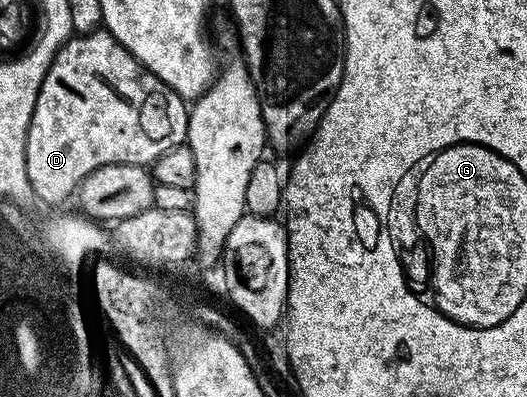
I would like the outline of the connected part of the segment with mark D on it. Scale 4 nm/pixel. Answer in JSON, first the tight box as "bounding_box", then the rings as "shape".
{"bounding_box":[25,29,189,203],"shape":[[[98,29],[86,35],[74,34],[53,58],[47,77],[35,101],[35,113],[27,129],[25,164],[31,189],[45,203],[65,203],[74,198],[81,183],[101,166],[131,165],[148,168],[167,149],[189,138],[189,107],[155,73],[151,73],[110,31]]]}

